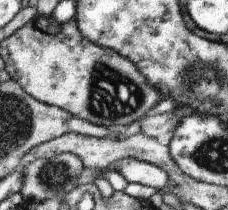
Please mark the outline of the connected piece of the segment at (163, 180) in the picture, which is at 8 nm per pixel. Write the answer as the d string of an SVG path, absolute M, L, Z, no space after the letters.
M132 157L118 161L113 165L129 183L139 183L157 189L165 189L174 184L164 169Z

